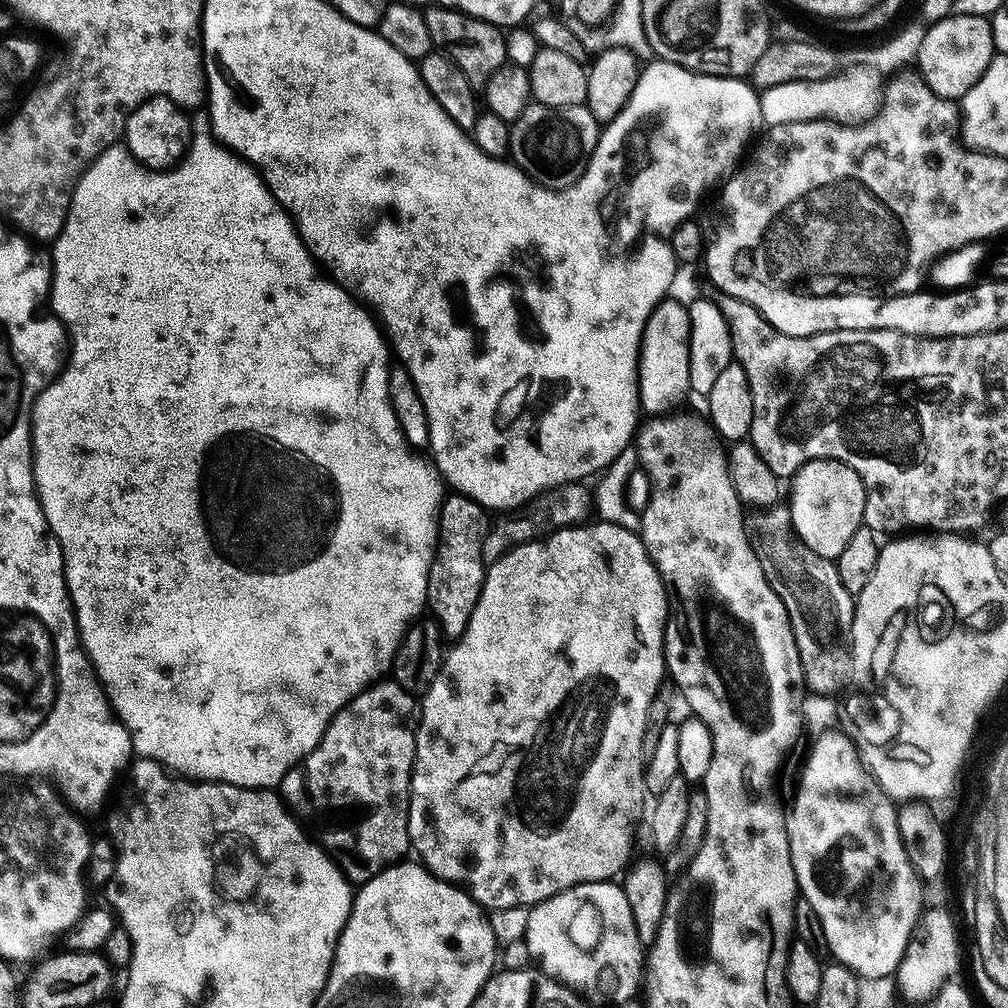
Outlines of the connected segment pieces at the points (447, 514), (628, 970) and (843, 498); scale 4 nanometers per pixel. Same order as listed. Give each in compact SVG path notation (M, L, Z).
M452 494L440 508L440 538L436 542L436 556L428 575L427 611L440 625L440 631L449 641L455 642L466 630L470 614L480 597L484 585L486 563L483 556L484 537L490 531L489 513L468 496Z
M605 881L579 884L576 888L562 890L559 896L546 898L530 911L530 926L524 940L529 946L531 959L552 977L567 984L577 996L596 1004L620 1004L628 1000L632 992L642 988L642 945L638 930L632 926L630 906L624 903L623 887L608 888Z
M815 458L806 460L791 477L792 501L788 512L792 515L790 527L800 541L814 554L835 561L846 550L846 542L854 538L854 530L864 524L864 483L850 466L837 460Z

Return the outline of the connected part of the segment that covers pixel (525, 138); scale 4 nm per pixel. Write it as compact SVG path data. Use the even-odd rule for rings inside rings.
M531 103L511 125L510 160L543 188L569 188L586 170L600 140L601 125L584 104L569 108L547 108Z

